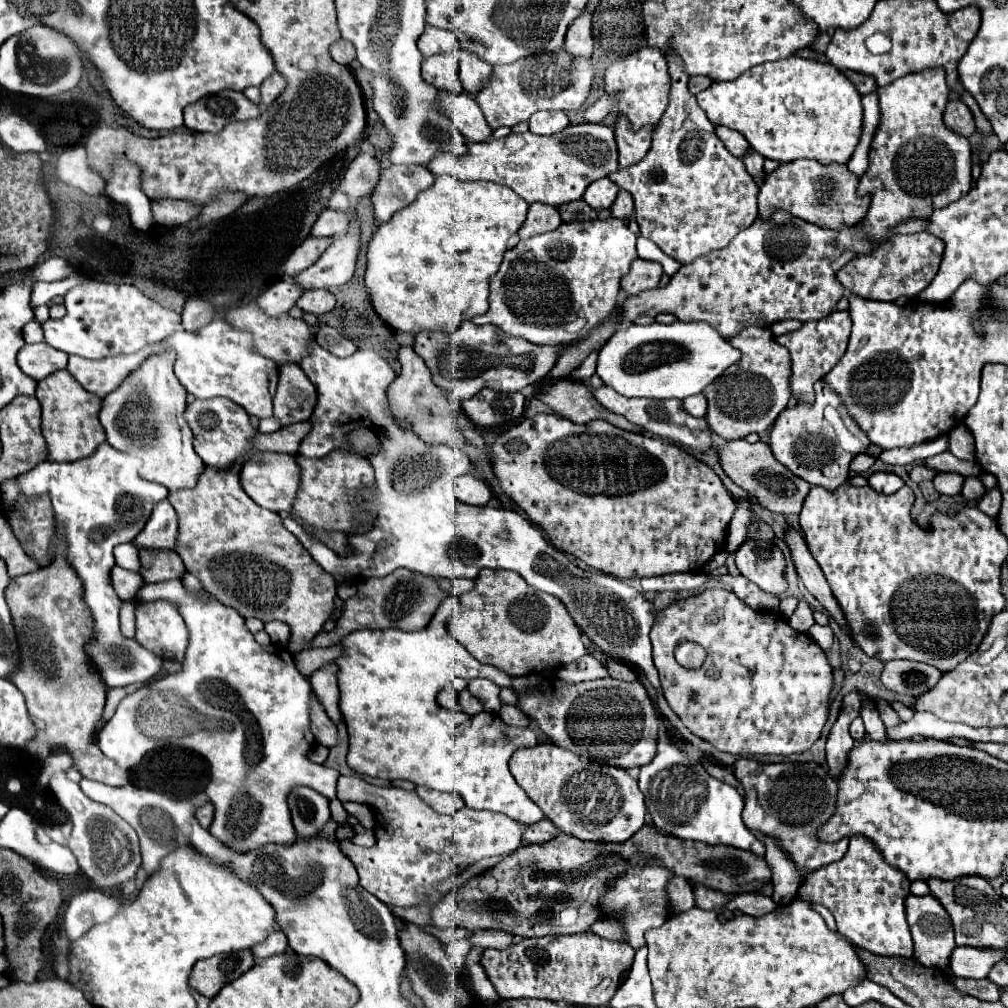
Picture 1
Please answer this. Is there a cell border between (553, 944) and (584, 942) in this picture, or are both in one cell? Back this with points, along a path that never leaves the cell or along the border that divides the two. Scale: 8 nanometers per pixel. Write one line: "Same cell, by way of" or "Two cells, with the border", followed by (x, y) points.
Same cell, by way of (568, 949)

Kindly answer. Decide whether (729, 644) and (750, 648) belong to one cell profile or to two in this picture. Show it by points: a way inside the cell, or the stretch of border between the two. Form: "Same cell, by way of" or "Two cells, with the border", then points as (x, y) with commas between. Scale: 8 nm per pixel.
Same cell, by way of (739, 648)

